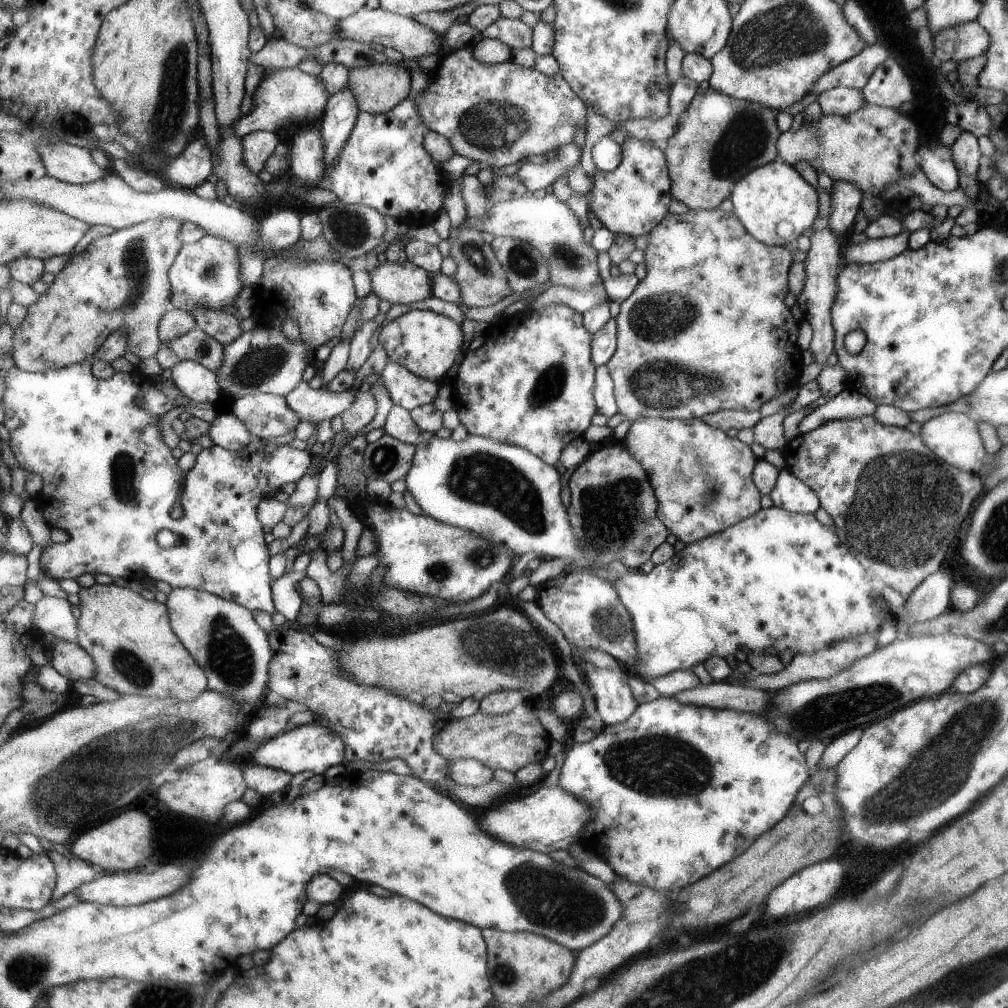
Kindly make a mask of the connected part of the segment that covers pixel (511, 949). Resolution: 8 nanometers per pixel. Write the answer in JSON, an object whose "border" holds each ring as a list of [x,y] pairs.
{"border":[[[482,929],[489,944],[489,980],[495,988],[495,1000],[501,1004],[527,1004],[540,1001],[563,988],[571,978],[578,956],[550,938],[526,932],[508,933],[499,929]]]}

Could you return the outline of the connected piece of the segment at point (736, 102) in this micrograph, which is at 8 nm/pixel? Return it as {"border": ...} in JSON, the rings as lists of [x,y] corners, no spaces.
{"border":[[[709,87],[704,93],[697,93],[690,107],[680,114],[679,130],[667,140],[667,162],[673,183],[674,198],[689,209],[713,210],[721,206],[723,200],[730,198],[735,183],[750,170],[762,167],[767,162],[775,161],[778,150],[775,140],[780,135],[775,126],[775,112],[765,105],[743,99],[736,99],[728,94]]]}

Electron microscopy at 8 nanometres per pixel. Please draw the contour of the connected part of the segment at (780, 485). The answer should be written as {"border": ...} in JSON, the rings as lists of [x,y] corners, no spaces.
{"border":[[[787,468],[779,471],[769,498],[775,507],[792,513],[813,514],[820,507],[817,495]]]}

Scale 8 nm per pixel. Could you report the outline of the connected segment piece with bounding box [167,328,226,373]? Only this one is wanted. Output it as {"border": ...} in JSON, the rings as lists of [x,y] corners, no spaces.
{"border":[[[199,328],[167,343],[181,361],[195,361],[216,373],[224,361],[225,345]]]}

